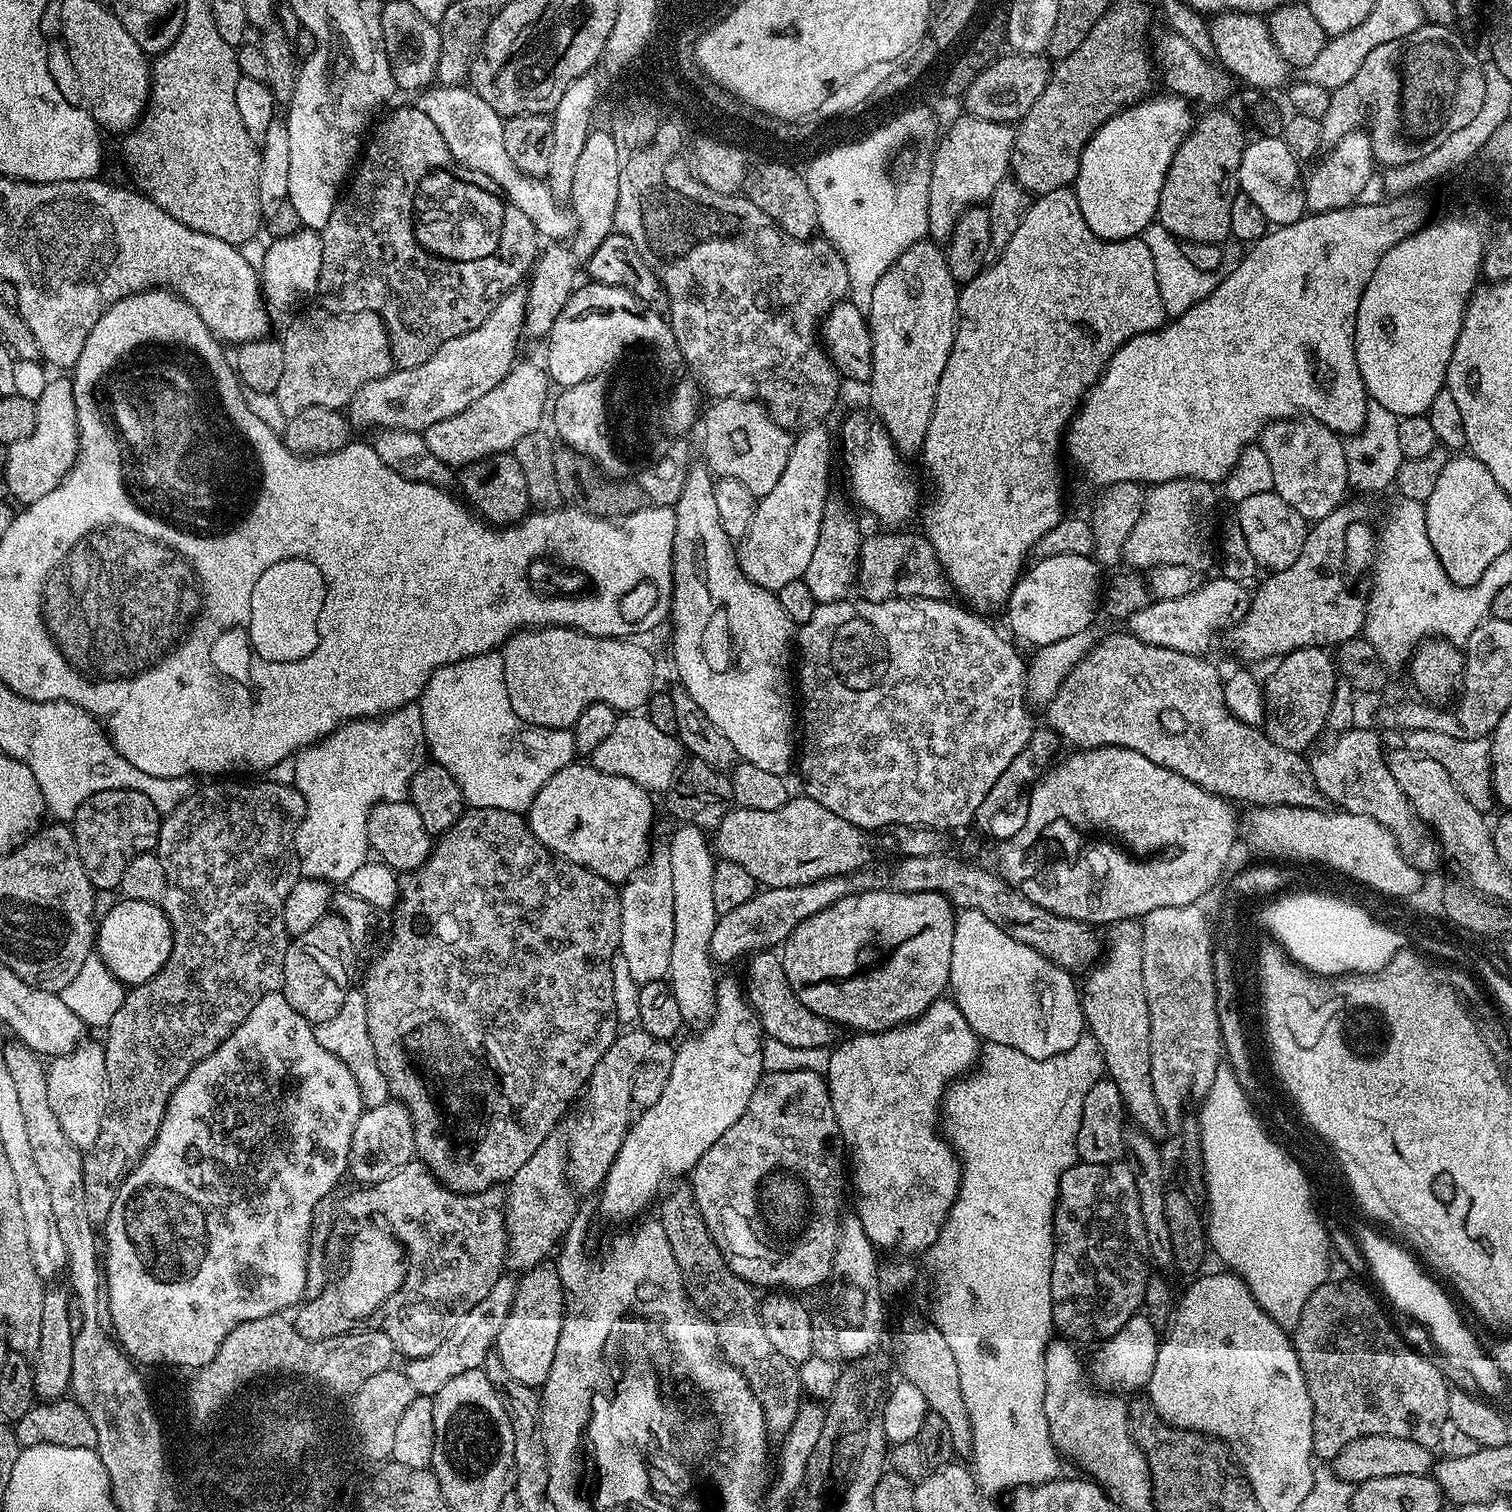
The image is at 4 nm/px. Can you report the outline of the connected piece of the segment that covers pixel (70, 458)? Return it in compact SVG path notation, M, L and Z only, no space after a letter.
M49 379L36 401L34 430L26 438L8 445L8 461L2 478L8 484L9 497L17 505L27 506L50 494L54 486L64 481L64 476L76 461L79 452L79 426L76 421L74 394L71 379Z

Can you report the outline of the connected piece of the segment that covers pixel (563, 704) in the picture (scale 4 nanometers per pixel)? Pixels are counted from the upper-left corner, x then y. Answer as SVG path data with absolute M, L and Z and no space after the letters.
M532 626L527 630L513 632L502 645L502 655L506 694L514 714L537 728L571 729L578 714L582 714L582 710L591 704L605 704L620 714L632 714L643 709L654 691L652 683L656 680L656 660L650 649L636 643L640 642L632 638L588 636L585 632L577 632L575 628L567 626Z

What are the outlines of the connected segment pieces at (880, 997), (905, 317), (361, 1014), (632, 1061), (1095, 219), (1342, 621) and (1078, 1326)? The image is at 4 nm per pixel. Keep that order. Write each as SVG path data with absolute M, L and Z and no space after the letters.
M859 892L853 896L842 898L838 902L834 902L834 906L826 906L826 910L806 918L806 922L797 926L784 941L780 961L784 967L786 978L794 990L798 1002L802 1002L802 1006L806 1006L814 1014L826 1018L831 1024L835 1024L841 1029L852 1028L848 1030L856 1034L884 1032L888 1028L899 1028L902 1024L917 1020L934 1001L945 995L946 989L949 987L950 954L954 946L956 918L954 905L941 892Z
M928 238L910 246L910 250L906 250L902 258L898 258L898 262L894 262L894 266L890 266L882 278L878 278L878 286L874 286L872 305L866 314L868 329L872 332L870 407L876 411L875 419L887 432L896 451L905 457L915 452L917 455L924 447L938 382L942 378L942 370L946 370L946 362L956 337L957 299L958 285L948 269L944 248Z
M349 990L346 1002L342 1002L338 1014L334 1014L334 1018L326 1018L326 1022L315 1025L312 1033L327 1052L334 1054L344 1063L346 1070L354 1074L354 1082L358 1082L358 1090L365 1108L382 1106L390 1099L386 1074L376 1057L374 1042L370 1042L370 1030L366 1022L366 998L363 991Z
M639 1026L633 1027L633 1032L621 1031L616 1041L602 1054L598 1066L594 1066L594 1074L586 1085L588 1101L584 1104L584 1113L576 1120L572 1133L567 1133L568 1146L568 1183L573 1192L595 1193L608 1177L608 1171L618 1158L618 1150L627 1134L630 1121L634 1116L632 1091L634 1090L634 1069L638 1062L646 1058L646 1053L652 1048L653 1038Z
M1175 94L1163 95L1145 98L1110 117L1084 147L1074 191L1086 226L1098 238L1131 240L1157 219L1170 162L1194 123L1189 101Z
M1351 502L1341 504L1326 514L1326 518L1315 521L1309 527L1302 554L1298 554L1298 559L1291 566L1286 566L1286 570L1281 572L1271 573L1267 577L1269 580L1259 581L1260 589L1251 593L1248 613L1230 629L1242 659L1268 660L1271 656L1283 658L1299 648L1328 650L1348 640L1355 640L1363 633L1366 600L1363 595L1356 593L1356 583L1363 576L1365 579L1366 573L1371 569L1378 543L1377 533L1374 528L1372 532L1367 520L1368 512L1362 505Z
M1077 1162L1070 1170L1066 1170L1066 1174L1062 1174L1060 1179L1060 1196L1056 1199L1054 1238L1056 1245L1050 1274L1050 1294L1055 1331L1077 1345L1095 1345L1110 1339L1118 1334L1118 1330L1122 1330L1122 1326L1126 1326L1126 1322L1130 1322L1132 1316L1141 1311L1150 1275L1146 1226L1131 1167L1124 1162Z

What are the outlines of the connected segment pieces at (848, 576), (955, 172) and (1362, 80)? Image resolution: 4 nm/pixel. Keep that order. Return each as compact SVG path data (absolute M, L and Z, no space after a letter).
M842 500L828 501L823 510L818 543L814 546L813 557L802 577L817 603L848 600L855 595L858 588L861 543L860 528L857 520L852 518L849 506Z
M960 114L948 125L950 126L945 130L944 137L943 132L939 137L940 145L937 146L928 168L928 236L936 242L947 241L961 214L967 208L983 205L994 194L994 186L1009 179L1016 141L1016 128L1013 125L990 122L986 118Z
M1425 23L1406 38L1376 47L1358 74L1331 93L1329 109L1319 120L1323 143L1331 146L1346 134L1363 130L1372 143L1375 163L1390 169L1428 158L1450 134L1467 126L1486 99L1484 69L1467 42L1452 30Z

